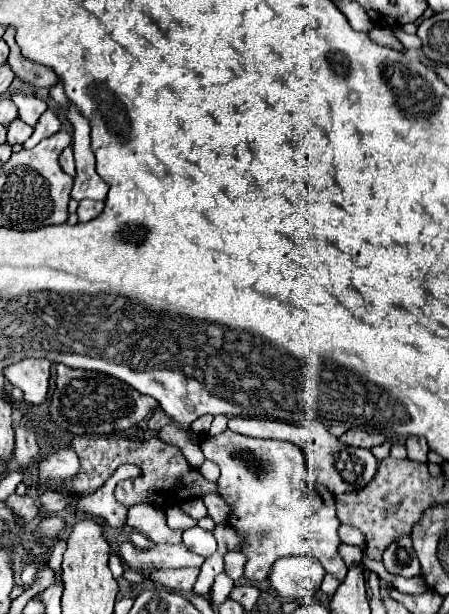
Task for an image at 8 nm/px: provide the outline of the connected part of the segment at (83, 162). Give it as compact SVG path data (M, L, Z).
M75 105L69 107L67 117L73 125L73 153L77 161L77 177L75 177L71 197L77 201L81 199L103 201L107 197L109 185L95 171L95 157L93 157L91 139L89 139L91 129L87 125L87 119L83 119L83 115L77 113Z

